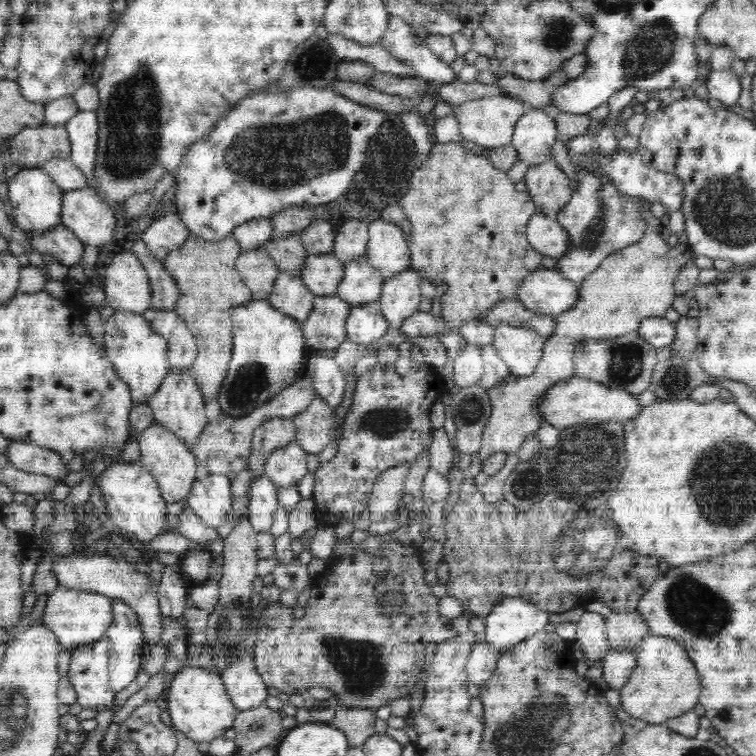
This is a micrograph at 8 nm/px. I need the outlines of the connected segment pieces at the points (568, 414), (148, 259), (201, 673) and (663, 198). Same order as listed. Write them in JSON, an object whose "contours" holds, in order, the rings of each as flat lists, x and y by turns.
{"contours":[[[574,376,562,379,551,386,539,400,539,412,544,416,544,422,558,430,604,422,604,420,628,420,639,416,642,406,639,405,637,395,625,390,608,388,599,382]],[[140,238,133,242,131,251,138,257,141,265,146,269,152,290,151,308,154,311,174,311,178,294,178,284,172,279,172,275,166,272,163,260,152,256,145,242]],[[184,666,174,674,162,704,170,713,175,728,196,743,224,737,226,730,233,728,239,713,225,689,221,675,200,667]],[[618,150,616,153,610,153,609,157,604,157,602,153,588,153,586,155,587,157,581,166,585,166,589,172,595,172,609,178,613,186,622,194,638,200,647,200,649,204,660,202,667,215,680,210,682,200,684,200,684,181,678,175,659,171,646,164,637,152,626,153]]]}

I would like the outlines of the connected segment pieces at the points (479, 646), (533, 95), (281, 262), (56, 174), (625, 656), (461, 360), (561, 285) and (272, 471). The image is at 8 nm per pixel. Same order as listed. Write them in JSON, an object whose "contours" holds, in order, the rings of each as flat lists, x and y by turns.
{"contours":[[[488,641,475,643,465,664,469,684,482,686,494,674,501,653]],[[502,72,497,79,498,82,495,86,502,89,504,93,509,94,510,97,523,102,530,102,533,107,543,111,555,113,555,108,551,104,553,88,546,82,524,81,522,78,515,77,508,72]],[[298,234,287,237,272,236,264,242,263,247,281,272,301,277,302,266,309,256]],[[51,158,40,168,64,191,81,189,88,186,85,174,70,158]],[[610,649,602,660,603,677,610,689,620,690,628,682,637,665,635,649]],[[468,344,458,354,458,357,452,361,455,384,458,384,460,387,478,384,478,380,482,378,482,370,484,370,480,354,482,352,480,352,478,346]],[[541,267,528,274,517,289,516,302,535,314,558,316,571,310,580,297,580,286,558,270]],[[295,442,274,450,264,464,263,476,269,478,276,488,297,488,303,476,308,474,307,452]]]}

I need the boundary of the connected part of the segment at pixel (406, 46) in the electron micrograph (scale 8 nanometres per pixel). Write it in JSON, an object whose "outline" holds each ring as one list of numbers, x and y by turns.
{"outline":[[390,15,387,29,383,32,379,44,395,59,416,70,422,81,438,83,457,81,457,74,452,69,452,65,438,58,427,47,426,41,415,36,410,24,398,16]]}

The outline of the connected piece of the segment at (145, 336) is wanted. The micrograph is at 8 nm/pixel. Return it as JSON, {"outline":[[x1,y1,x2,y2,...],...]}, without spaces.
{"outline":[[116,311,108,318,104,328,105,354,108,361,130,389,133,404,147,404,148,399,154,396,166,374,171,370,167,341,152,331,142,313]]}

